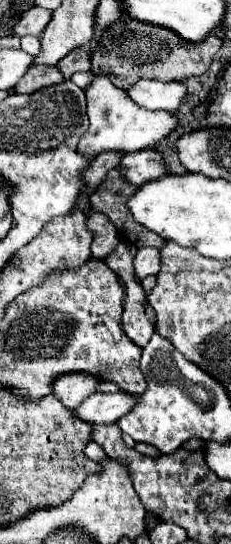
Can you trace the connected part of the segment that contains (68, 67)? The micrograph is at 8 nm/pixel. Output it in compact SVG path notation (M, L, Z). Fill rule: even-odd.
M78 48L74 52L70 52L68 56L64 56L56 68L62 72L64 80L70 80L70 76L74 72L88 72L90 70L90 54L86 48Z

